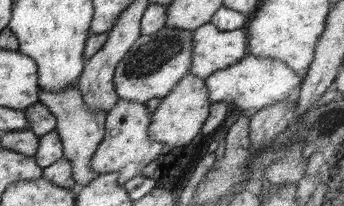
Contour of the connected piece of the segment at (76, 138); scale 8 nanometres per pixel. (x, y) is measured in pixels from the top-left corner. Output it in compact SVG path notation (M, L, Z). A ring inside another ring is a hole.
M75 86L66 87L58 92L50 92L41 88L38 93L38 101L57 118L56 128L54 129L62 141L64 157L72 165L72 177L78 188L89 185L95 181L99 173L95 173L90 167L91 158L98 148L98 145L105 137L105 122L107 112L96 112L90 109L85 103L80 89Z

